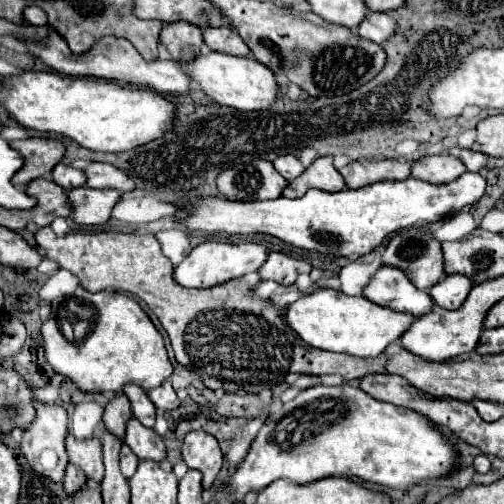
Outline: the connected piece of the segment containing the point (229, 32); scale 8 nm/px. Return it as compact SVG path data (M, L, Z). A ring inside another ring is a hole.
M207 27L203 29L203 41L211 51L237 55L237 57L249 55L247 43L231 27Z

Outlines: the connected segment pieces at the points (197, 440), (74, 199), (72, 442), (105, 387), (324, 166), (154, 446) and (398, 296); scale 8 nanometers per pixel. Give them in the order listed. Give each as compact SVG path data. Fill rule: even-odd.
M191 431L185 435L181 455L189 469L203 473L203 487L209 489L223 463L223 453L217 439L205 431Z
M77 187L69 191L69 203L73 209L73 221L79 225L107 223L121 193L115 189L91 189Z
M67 435L67 455L69 461L79 465L85 475L93 481L103 479L103 459L101 459L101 441L97 437L91 439L75 439L73 435Z
M83 287L75 291L75 297L93 305L95 329L87 335L87 339L83 339L83 343L75 345L57 329L61 327L59 305L53 309L49 319L55 323L43 323L41 333L45 339L47 361L57 373L69 377L83 391L121 391L125 383L135 383L143 391L149 391L173 373L161 333L133 297L115 291L89 293Z
M317 157L295 181L291 181L283 189L283 197L299 199L309 189L321 189L329 193L345 189L345 181L341 173L333 167L333 157Z
M135 417L129 421L129 431L125 431L125 445L135 451L139 459L153 459L153 461L165 461L165 443L163 437L159 437L153 429L143 427Z
M381 265L373 273L369 283L363 287L363 297L381 307L411 313L415 317L429 313L433 307L433 299L425 291L415 289L407 275L391 265Z

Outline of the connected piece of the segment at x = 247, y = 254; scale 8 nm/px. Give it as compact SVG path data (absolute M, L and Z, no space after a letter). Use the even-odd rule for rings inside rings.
M205 241L197 245L177 267L175 267L175 281L187 289L209 289L215 285L223 285L231 279L239 279L245 273L257 271L267 259L267 249L261 243L221 243Z

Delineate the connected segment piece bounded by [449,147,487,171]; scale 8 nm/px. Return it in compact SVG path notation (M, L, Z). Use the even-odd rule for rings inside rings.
M453 147L453 149L449 149L449 153L455 155L455 157L459 157L467 165L469 171L483 169L485 167L485 161L487 161L487 155L477 153L477 151L471 151L471 149L463 149L463 147Z

